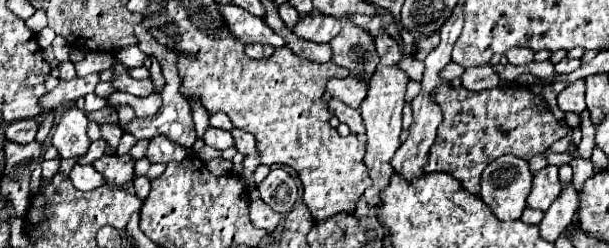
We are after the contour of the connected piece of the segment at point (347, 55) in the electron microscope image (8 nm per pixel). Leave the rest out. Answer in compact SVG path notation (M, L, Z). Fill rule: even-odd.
M349 19L343 21L343 29L331 41L333 61L341 67L347 67L351 75L367 73L373 75L375 65L379 63L379 55L375 51L373 39Z

